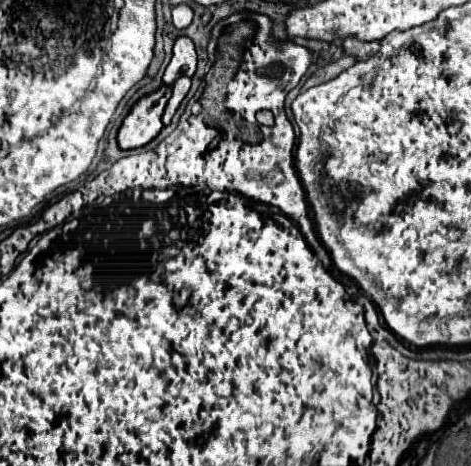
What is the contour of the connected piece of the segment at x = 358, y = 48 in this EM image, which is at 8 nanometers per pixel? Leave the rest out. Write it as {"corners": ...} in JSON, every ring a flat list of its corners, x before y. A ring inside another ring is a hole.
{"corners":[[348,37,342,41,342,49,344,49,344,55,352,55,356,57,358,61,360,59,368,59,372,57,376,51,378,51,380,43,372,41,372,43,362,43,362,41,356,41,354,37]]}

